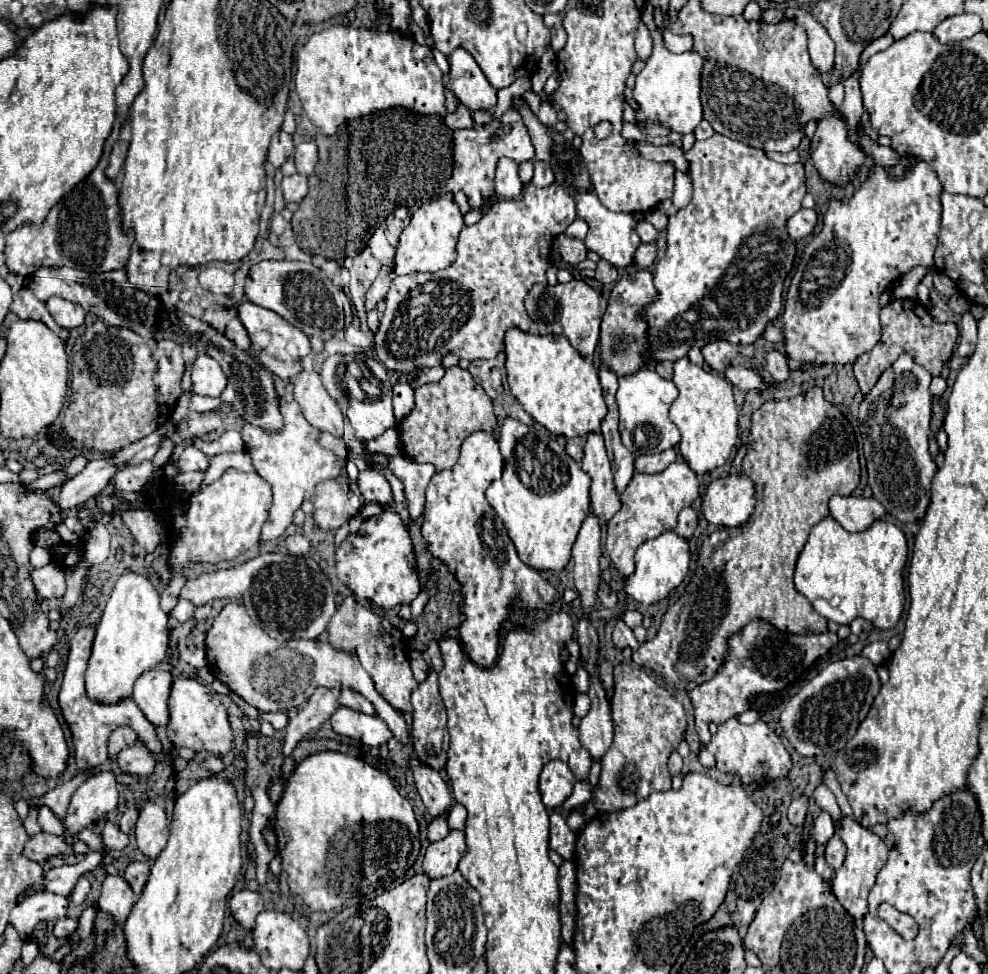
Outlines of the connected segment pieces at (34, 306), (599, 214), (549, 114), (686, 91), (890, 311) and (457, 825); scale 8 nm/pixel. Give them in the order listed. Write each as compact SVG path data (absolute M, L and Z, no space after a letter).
M21 287L15 295L13 295L13 303L11 303L11 311L19 317L19 319L37 319L37 321L43 321L49 329L53 329L59 337L67 339L69 337L69 331L67 329L61 329L53 317L49 315L47 307L43 301L39 301L29 287Z
M577 191L573 195L573 201L577 205L577 217L583 219L589 225L589 233L585 239L587 249L599 253L605 261L609 261L611 265L619 267L627 267L633 261L633 253L639 247L639 235L635 233L635 225L637 219L631 213L613 213L607 207L601 205L599 197L593 191Z
M547 101L541 103L541 109L539 109L537 117L539 117L539 121L541 121L543 125L547 125L547 127L553 127L553 125L557 123L557 113L555 113L553 105L547 103Z
M651 5L643 7L641 19L649 27L649 31L651 31L653 55L647 59L645 69L637 75L637 83L635 83L635 89L633 89L633 99L639 105L635 109L637 123L653 121L653 123L659 123L659 125L663 125L663 127L667 127L671 131L681 133L681 135L693 133L695 127L699 125L699 121L703 119L701 99L699 99L699 91L701 91L699 79L701 79L703 59L695 51L673 55L673 53L669 53L665 49L661 31L653 23L653 7Z
M917 299L891 301L889 305L885 305L881 309L881 339L879 339L879 343L871 351L857 357L857 361L853 363L853 371L859 381L859 389L863 391L863 395L867 395L873 389L873 385L877 383L877 379L881 377L881 373L885 369L889 369L901 353L911 353L915 357L915 361L919 365L923 365L931 375L939 375L941 367L953 355L957 337L959 337L959 331L953 321L935 323L933 317L929 315L929 311L923 309Z
M455 805L451 811L449 811L449 829L457 829L457 831L463 831L463 827L465 827L465 817L467 817L467 811L465 811L465 807L463 805Z

